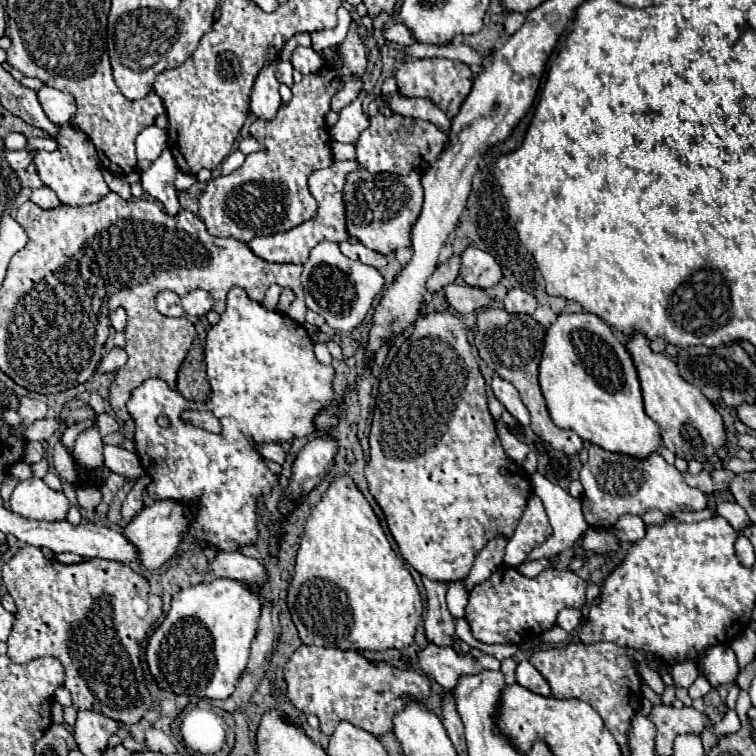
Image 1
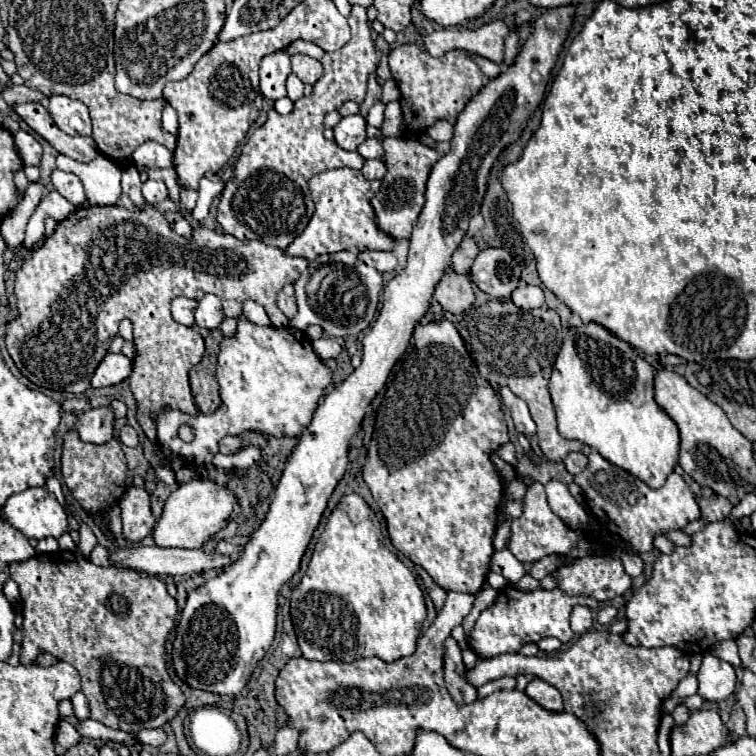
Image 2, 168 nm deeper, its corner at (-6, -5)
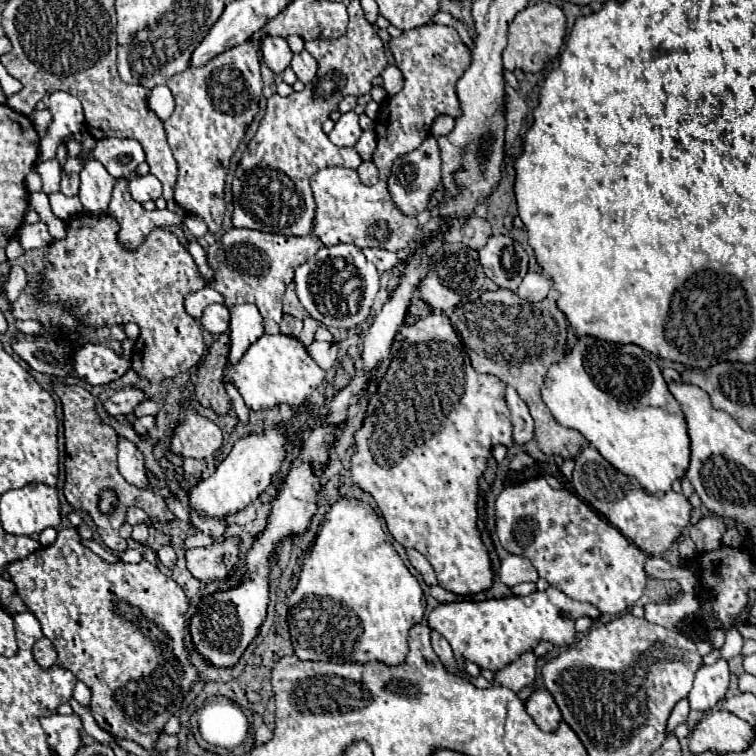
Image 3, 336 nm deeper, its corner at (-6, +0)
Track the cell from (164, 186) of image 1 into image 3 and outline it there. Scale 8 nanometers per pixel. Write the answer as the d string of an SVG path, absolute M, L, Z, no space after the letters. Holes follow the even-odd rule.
M147 173L143 177L129 179L129 191L137 203L155 201L157 197L161 197L161 181L155 175Z

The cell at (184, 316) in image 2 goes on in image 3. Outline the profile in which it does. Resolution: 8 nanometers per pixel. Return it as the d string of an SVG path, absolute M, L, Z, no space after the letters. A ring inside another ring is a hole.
M203 287L201 291L195 291L195 293L191 293L191 295L185 299L185 309L187 309L187 313L189 313L191 317L195 317L195 319L199 321L201 315L203 315L203 309L209 307L209 305L213 305L213 303L223 303L221 293L217 293L217 291L211 289L211 287Z

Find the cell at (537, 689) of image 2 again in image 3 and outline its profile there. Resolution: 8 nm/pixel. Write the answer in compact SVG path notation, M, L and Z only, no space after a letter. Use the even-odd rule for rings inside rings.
M547 689L535 691L531 695L531 699L525 703L525 707L527 707L527 713L531 715L531 719L543 731L553 733L557 729L557 725L561 723L561 711L557 709L557 705Z

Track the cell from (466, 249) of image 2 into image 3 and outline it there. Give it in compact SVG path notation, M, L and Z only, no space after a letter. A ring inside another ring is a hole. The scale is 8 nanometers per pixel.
M471 217L463 223L461 227L461 235L463 235L463 243L471 249L481 249L487 239L491 237L491 225L487 219L481 219L481 217Z

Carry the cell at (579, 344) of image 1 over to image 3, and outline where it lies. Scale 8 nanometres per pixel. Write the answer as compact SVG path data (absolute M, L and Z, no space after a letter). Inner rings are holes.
M579 337L577 345L565 355L565 359L549 367L541 397L557 423L579 431L605 461L609 461L623 475L633 477L647 493L663 495L677 479L685 477L689 467L689 435L685 415L673 399L659 365L641 347L607 343L595 337Z

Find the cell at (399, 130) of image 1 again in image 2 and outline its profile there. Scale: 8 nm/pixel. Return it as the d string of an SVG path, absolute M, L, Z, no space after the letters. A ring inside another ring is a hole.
M385 156L383 158L375 158L375 160L365 160L365 166L361 168L363 176L367 180L381 180L387 172L387 164L385 164Z

